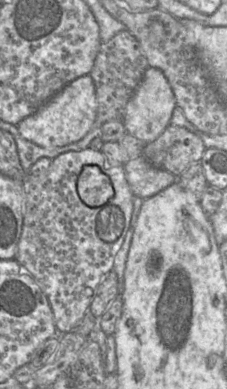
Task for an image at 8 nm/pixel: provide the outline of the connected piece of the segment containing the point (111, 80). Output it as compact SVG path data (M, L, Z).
M127 29L118 32L107 42L101 43L89 73L94 82L97 100L97 117L94 125L123 118L126 105L148 67L138 40Z

